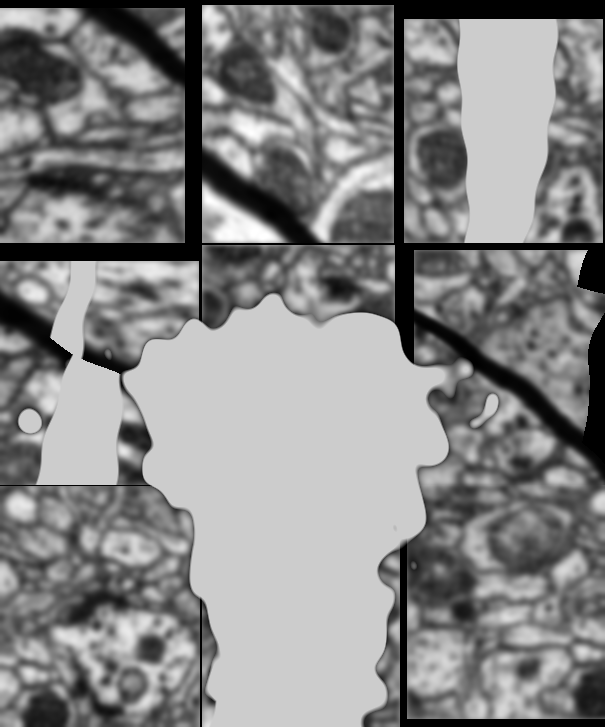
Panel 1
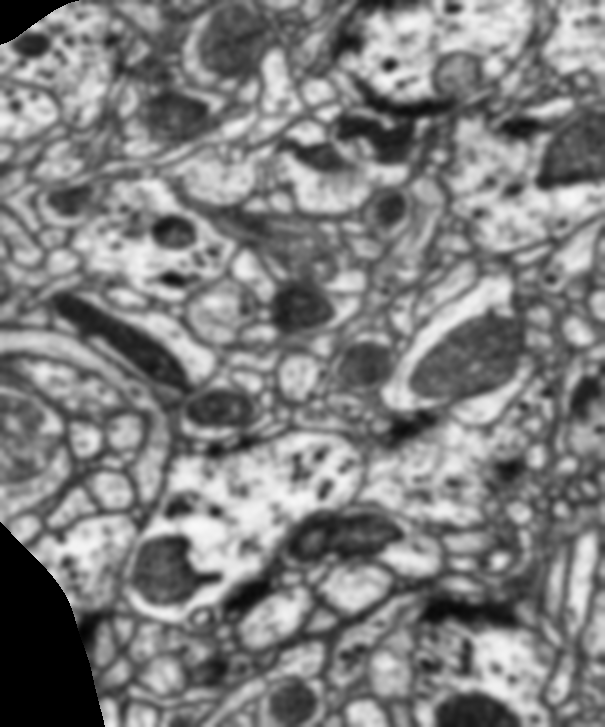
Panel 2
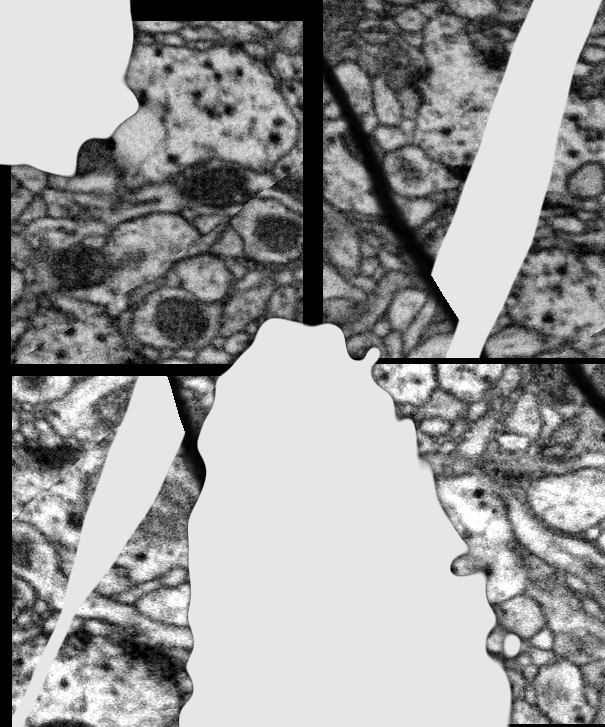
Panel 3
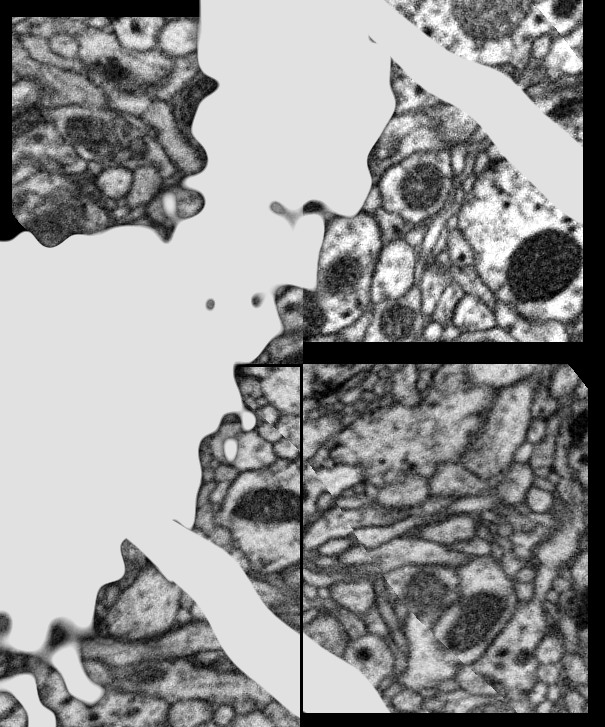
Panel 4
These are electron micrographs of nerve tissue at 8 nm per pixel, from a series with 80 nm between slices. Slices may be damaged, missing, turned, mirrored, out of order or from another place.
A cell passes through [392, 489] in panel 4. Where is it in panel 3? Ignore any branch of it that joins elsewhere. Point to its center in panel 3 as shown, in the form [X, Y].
[513, 341]

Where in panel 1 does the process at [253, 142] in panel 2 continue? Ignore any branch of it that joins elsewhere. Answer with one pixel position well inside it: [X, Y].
[522, 636]

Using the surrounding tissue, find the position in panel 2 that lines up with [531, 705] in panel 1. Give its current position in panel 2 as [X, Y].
[336, 177]

